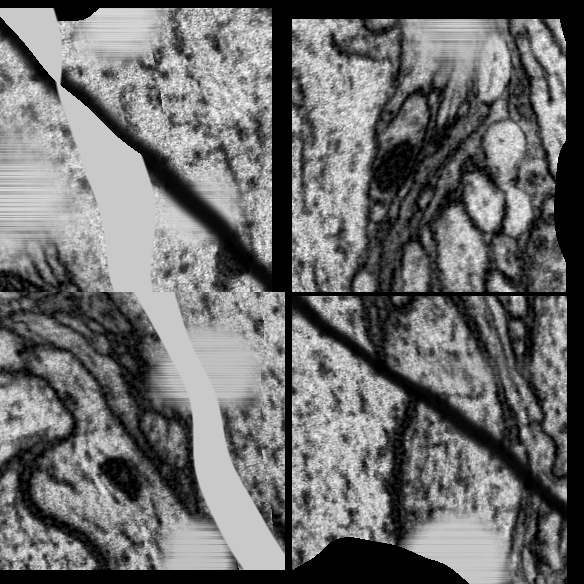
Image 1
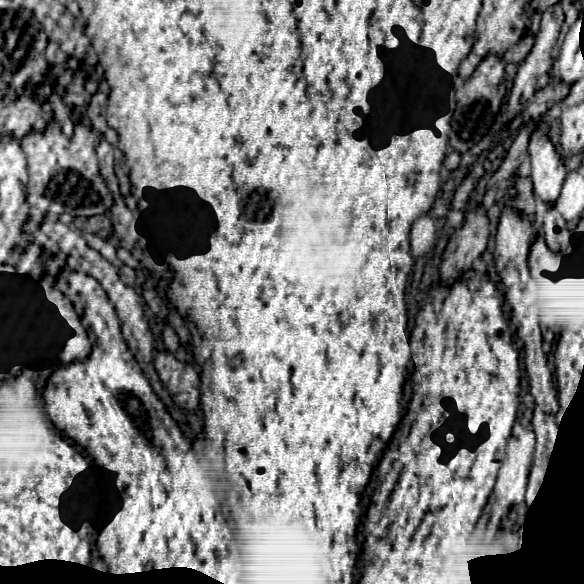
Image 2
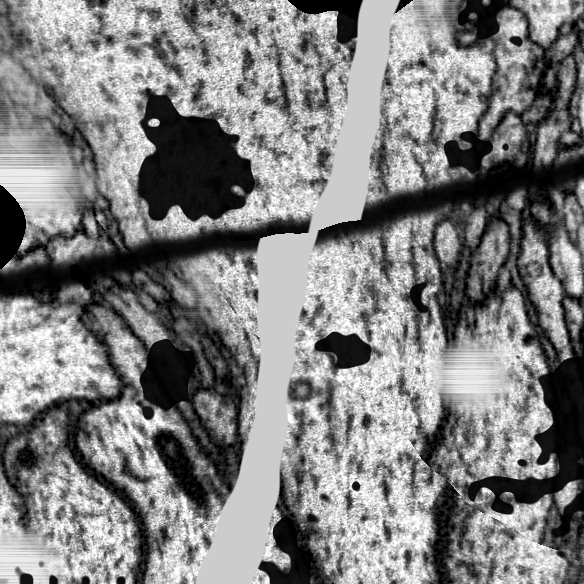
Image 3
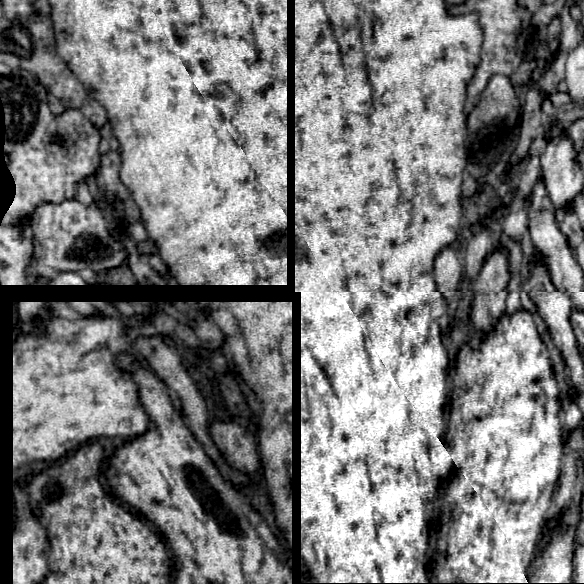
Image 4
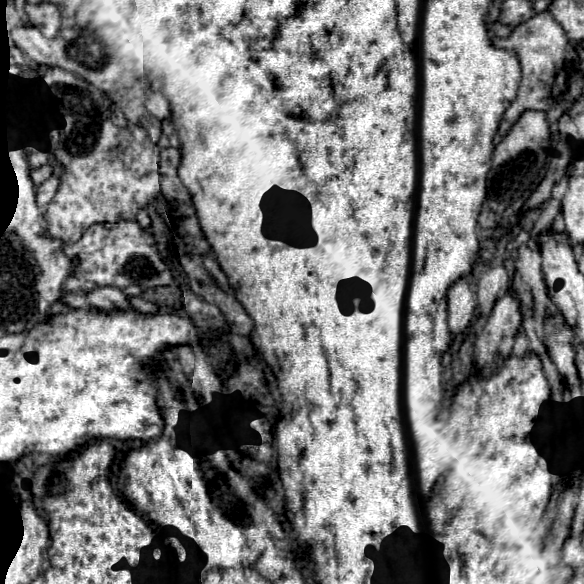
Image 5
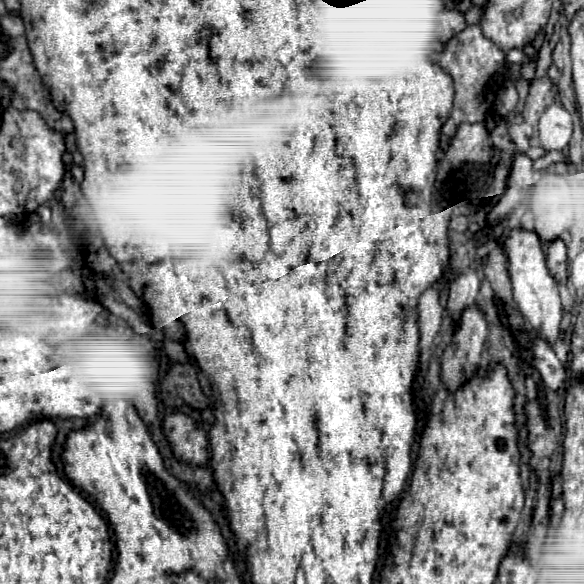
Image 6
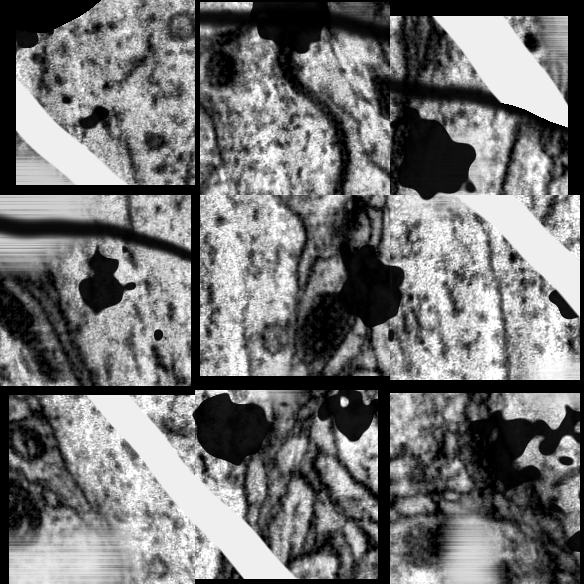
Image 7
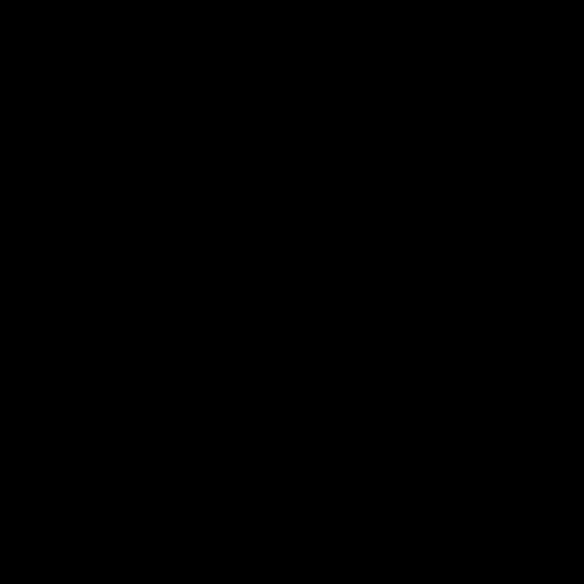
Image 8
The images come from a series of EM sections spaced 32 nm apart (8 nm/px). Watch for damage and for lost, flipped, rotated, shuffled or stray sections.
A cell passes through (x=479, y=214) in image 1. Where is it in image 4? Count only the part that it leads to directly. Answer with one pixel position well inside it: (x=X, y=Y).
(x=565, y=180)

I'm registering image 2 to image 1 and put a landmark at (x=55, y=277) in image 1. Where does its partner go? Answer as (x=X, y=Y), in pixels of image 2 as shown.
(x=117, y=182)

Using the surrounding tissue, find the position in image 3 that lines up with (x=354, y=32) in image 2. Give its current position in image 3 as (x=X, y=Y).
(x=331, y=55)

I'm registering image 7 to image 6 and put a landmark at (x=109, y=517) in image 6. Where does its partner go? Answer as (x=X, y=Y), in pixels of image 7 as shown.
(x=338, y=118)

